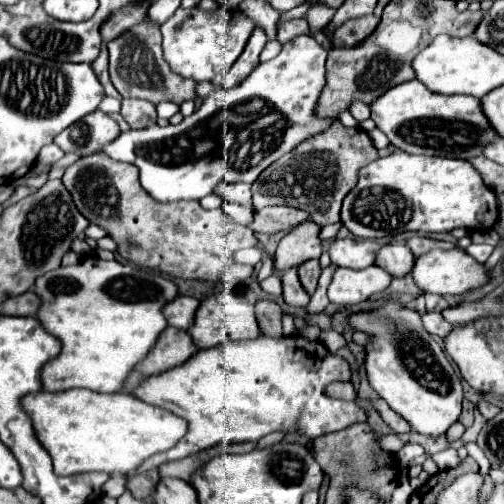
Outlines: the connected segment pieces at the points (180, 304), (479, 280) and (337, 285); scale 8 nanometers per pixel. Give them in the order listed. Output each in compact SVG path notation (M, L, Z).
M179 294L171 304L167 304L167 308L163 308L163 314L167 316L167 324L187 330L193 322L193 314L197 306L199 306L199 300Z
M451 248L451 250L431 250L427 254L421 254L415 258L411 276L415 284L423 292L433 292L433 294L465 294L473 288L483 286L489 280L489 272L485 270L483 264L475 262L471 256L467 256L461 248Z
M369 266L363 270L337 268L327 288L327 298L337 306L351 306L371 298L377 292L385 292L389 284L391 276L377 266Z

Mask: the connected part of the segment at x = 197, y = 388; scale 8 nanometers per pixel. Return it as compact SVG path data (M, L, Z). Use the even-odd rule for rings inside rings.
M261 336L199 350L187 364L181 364L181 368L171 368L171 372L163 372L163 376L141 380L133 390L137 398L187 420L187 436L183 436L175 448L145 460L139 472L153 470L169 460L187 458L221 442L257 442L275 430L299 432L315 440L321 434L365 422L365 412L355 402L333 400L323 394L329 382L349 382L349 376L349 364L343 358L325 350L321 342L311 342L301 336L277 340ZM305 348L323 350L321 356L317 356Z

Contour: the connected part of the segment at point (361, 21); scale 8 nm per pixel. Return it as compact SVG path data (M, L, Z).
M373 14L371 16L361 16L361 18L351 18L341 28L335 30L333 42L337 46L359 44L361 40L365 40L375 30L377 24L379 24L379 18L373 16Z

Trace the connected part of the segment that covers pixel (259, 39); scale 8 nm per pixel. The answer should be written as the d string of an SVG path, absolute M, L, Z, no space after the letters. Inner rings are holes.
M257 28L257 30L251 34L251 38L249 38L249 42L247 42L247 46L245 46L245 52L239 56L239 60L233 64L233 68L231 68L231 70L227 72L227 76L223 78L223 88L233 88L235 84L243 82L245 76L251 74L251 72L257 68L257 64L259 64L259 54L261 54L265 42L267 42L265 32L263 32L261 28Z

